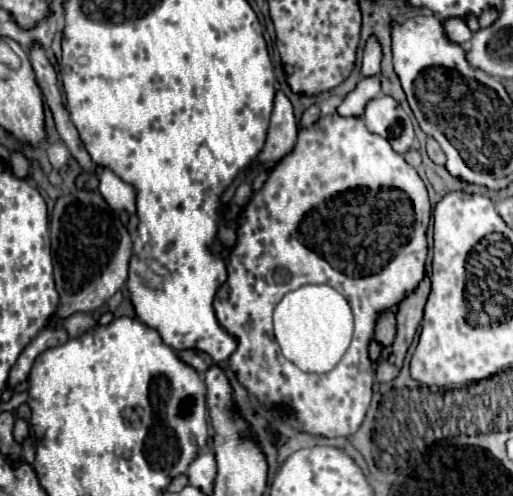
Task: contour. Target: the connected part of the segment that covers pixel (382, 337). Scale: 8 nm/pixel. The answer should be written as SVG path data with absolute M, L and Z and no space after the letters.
M387 310L379 316L377 326L375 326L375 340L381 346L389 346L395 338L395 314L393 310Z

